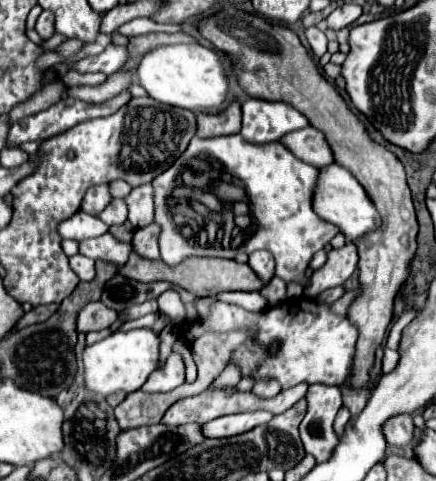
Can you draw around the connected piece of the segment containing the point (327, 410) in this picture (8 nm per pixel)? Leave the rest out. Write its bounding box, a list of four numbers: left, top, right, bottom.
[300,385,342,463]

